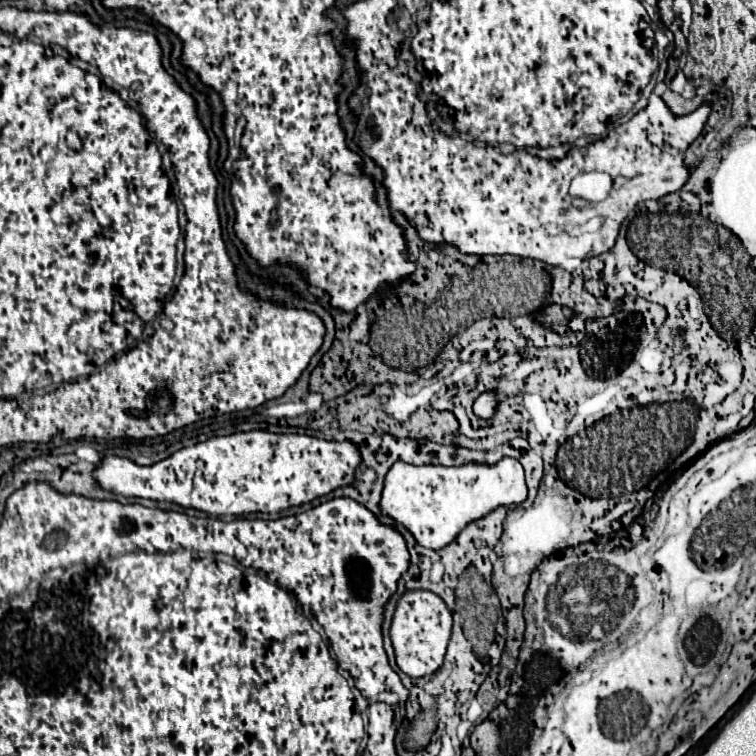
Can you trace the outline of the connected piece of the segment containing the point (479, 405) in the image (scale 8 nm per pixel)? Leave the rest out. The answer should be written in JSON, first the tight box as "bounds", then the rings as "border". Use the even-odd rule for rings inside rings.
{"bounds":[473,390,499,420],"border":[[[485,390],[485,392],[481,392],[479,398],[473,404],[473,412],[479,418],[483,418],[483,420],[493,418],[493,414],[497,412],[497,404],[499,404],[499,400],[495,396],[497,396],[497,390]]]}

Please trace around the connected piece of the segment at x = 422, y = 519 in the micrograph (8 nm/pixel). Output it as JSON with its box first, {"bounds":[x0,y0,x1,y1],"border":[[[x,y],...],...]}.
{"bounds":[381,458,527,550],"border":[[[503,458],[495,466],[467,464],[459,468],[395,462],[385,478],[381,512],[403,524],[423,548],[439,550],[453,542],[471,520],[486,516],[497,506],[521,504],[525,500],[527,486],[523,466],[513,458]]]}

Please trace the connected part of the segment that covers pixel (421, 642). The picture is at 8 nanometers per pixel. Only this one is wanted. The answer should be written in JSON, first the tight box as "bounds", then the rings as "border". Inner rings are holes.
{"bounds":[391,590,451,678],"border":[[[411,590],[403,594],[391,622],[391,640],[401,672],[411,678],[431,676],[443,664],[443,656],[451,638],[451,626],[451,612],[439,596],[427,590]],[[429,598],[433,602],[429,602]]]}

